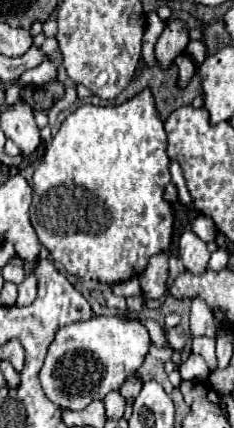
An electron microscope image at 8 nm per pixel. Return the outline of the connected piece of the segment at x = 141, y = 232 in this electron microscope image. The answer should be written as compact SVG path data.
M151 90L139 92L135 98L123 102L121 106L93 106L85 104L77 108L73 114L69 114L57 134L53 136L53 142L47 146L47 152L43 160L39 162L35 174L33 174L33 200L31 200L31 224L39 236L39 242L51 252L53 260L61 262L67 272L79 276L79 278L93 278L103 284L119 284L129 280L135 274L141 274L149 262L149 258L161 250L169 248L171 232L173 232L173 212L171 204L163 200L163 188L171 182L169 174L169 156L167 156L167 134L163 130L163 122L157 118L155 102L151 96Z

